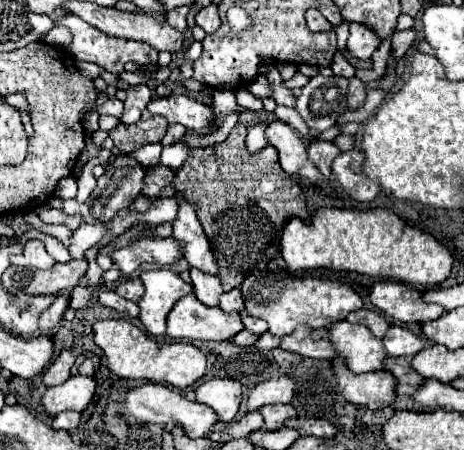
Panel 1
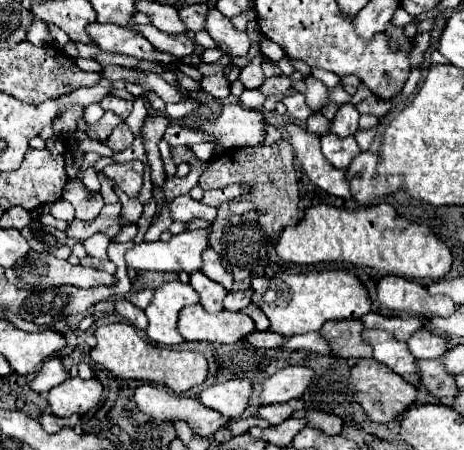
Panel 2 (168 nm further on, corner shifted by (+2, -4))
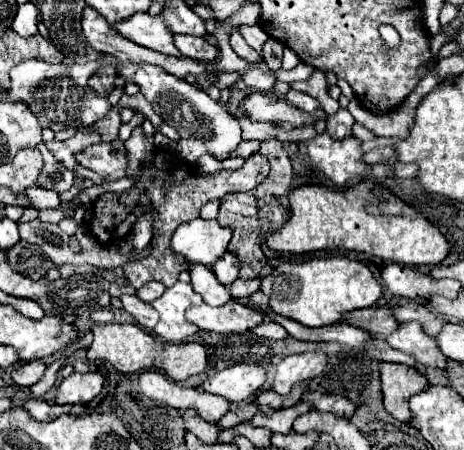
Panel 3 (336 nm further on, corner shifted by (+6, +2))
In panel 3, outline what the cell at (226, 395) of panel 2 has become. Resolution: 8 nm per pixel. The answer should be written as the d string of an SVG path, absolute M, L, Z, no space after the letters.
M239 363L221 373L209 377L201 389L213 395L225 397L229 403L241 403L249 399L265 383L263 367L255 363Z

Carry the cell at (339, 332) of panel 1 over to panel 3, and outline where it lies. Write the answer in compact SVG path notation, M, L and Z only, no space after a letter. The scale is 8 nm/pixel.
M401 323L393 335L389 335L389 345L411 355L421 367L445 367L445 357L437 349L433 337L421 331L419 323Z

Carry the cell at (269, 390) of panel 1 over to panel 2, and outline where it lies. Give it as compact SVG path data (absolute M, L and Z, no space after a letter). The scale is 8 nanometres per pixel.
M305 365L285 367L263 383L261 403L271 405L271 403L285 403L289 399L297 399L305 393L311 381L313 381L311 367L305 367Z

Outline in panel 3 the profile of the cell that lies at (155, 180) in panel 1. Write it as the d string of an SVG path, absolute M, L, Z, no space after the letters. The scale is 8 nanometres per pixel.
M121 141L91 145L85 151L77 153L77 161L85 169L101 173L107 181L117 181L125 177L127 171L127 153Z

